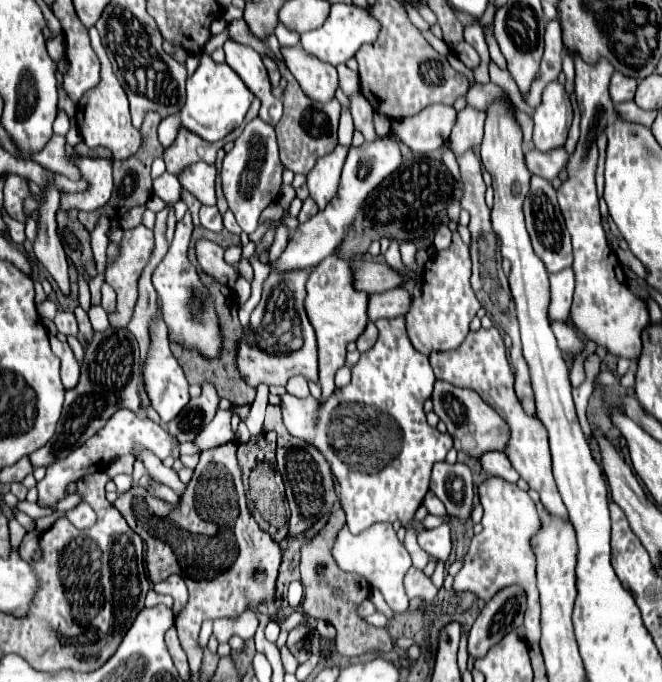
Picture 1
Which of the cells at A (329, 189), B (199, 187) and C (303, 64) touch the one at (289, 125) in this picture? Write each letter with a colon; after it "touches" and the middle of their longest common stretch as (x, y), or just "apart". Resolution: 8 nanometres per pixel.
A: touches (319, 158)
B: apart
C: touches (303, 90)

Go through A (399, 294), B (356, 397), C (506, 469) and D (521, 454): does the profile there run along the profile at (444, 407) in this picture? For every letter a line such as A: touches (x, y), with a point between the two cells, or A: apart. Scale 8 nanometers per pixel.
A: apart
B: touches (451, 438)
C: touches (491, 450)
D: touches (485, 402)

